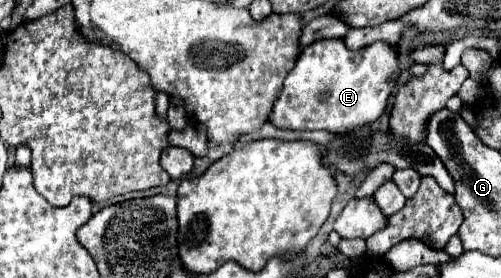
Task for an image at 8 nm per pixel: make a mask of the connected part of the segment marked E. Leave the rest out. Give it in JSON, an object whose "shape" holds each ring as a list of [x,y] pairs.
{"shape":[[[339,38],[317,40],[301,52],[297,64],[285,78],[269,122],[285,130],[355,130],[375,122],[383,114],[397,76],[399,58],[389,44],[375,42],[359,52],[351,52]]]}

